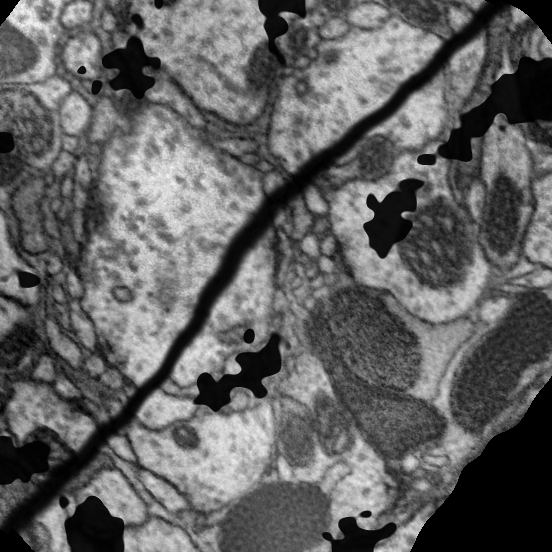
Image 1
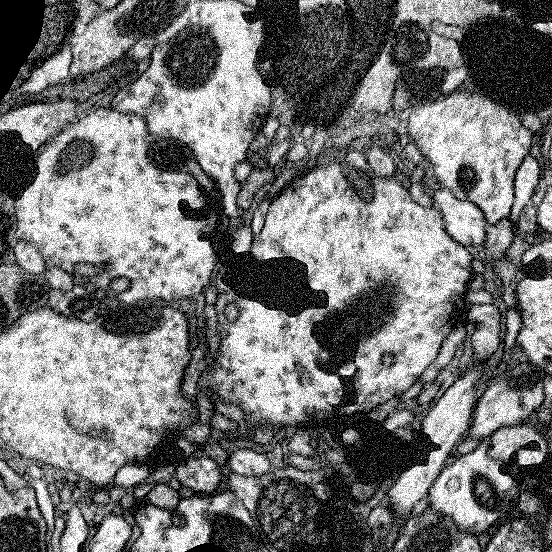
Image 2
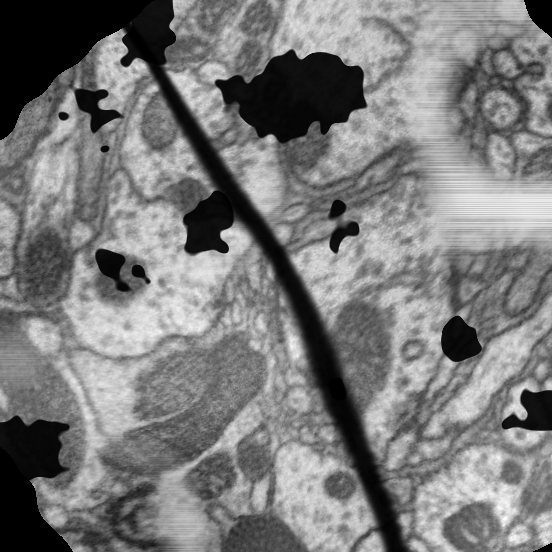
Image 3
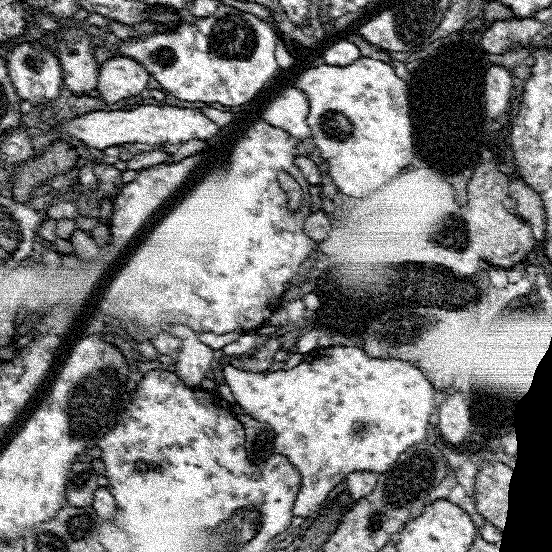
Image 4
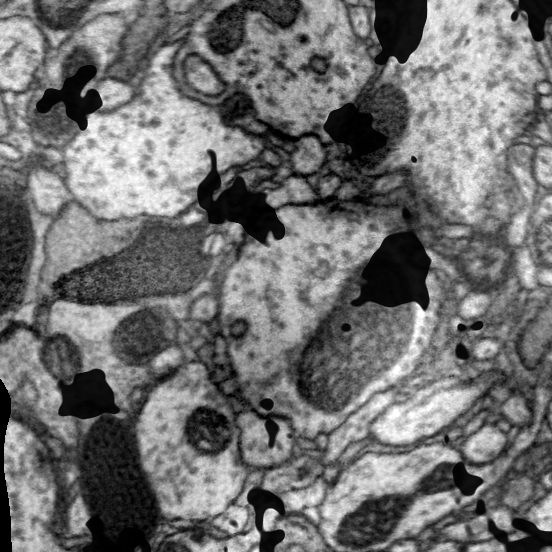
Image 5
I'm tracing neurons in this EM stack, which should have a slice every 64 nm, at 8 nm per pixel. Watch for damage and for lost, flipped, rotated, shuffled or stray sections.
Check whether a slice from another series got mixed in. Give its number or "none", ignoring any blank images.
none

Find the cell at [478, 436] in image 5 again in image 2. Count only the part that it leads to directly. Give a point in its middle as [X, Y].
[513, 397]

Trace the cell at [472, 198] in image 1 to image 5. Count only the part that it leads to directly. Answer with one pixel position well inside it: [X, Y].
[113, 93]

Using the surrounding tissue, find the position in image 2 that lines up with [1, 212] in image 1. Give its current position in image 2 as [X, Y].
[380, 494]

